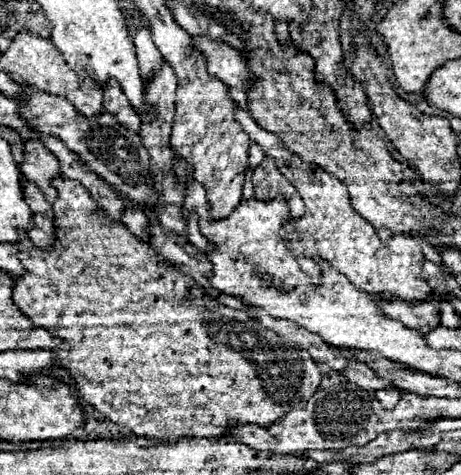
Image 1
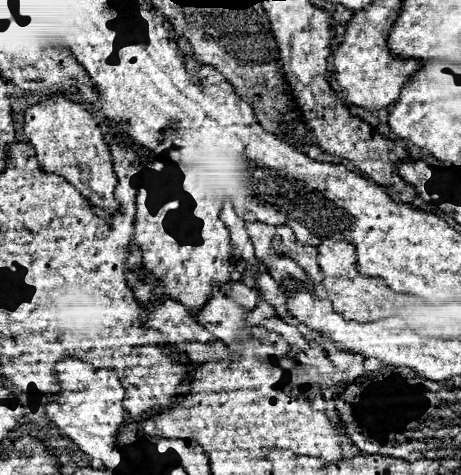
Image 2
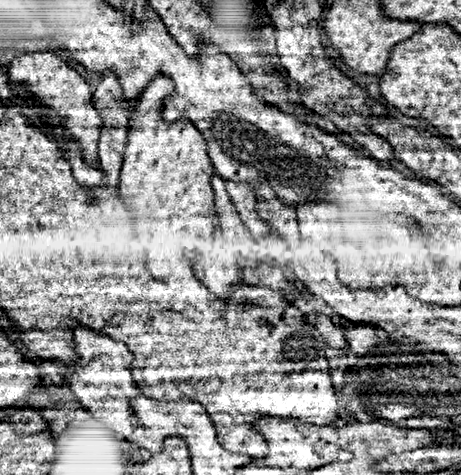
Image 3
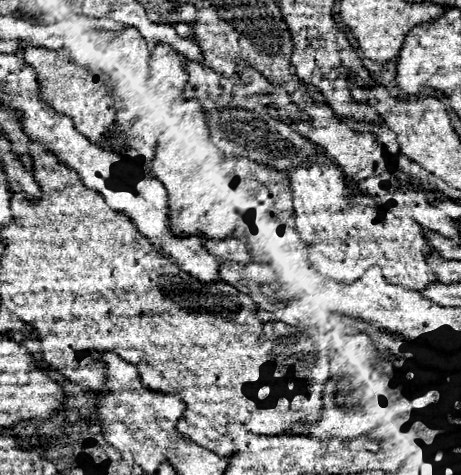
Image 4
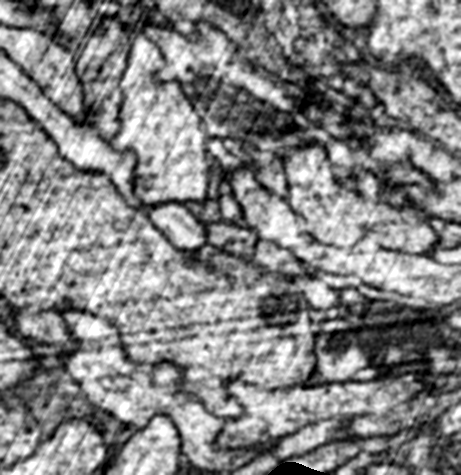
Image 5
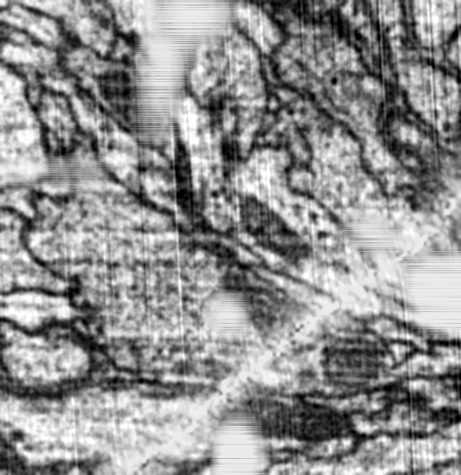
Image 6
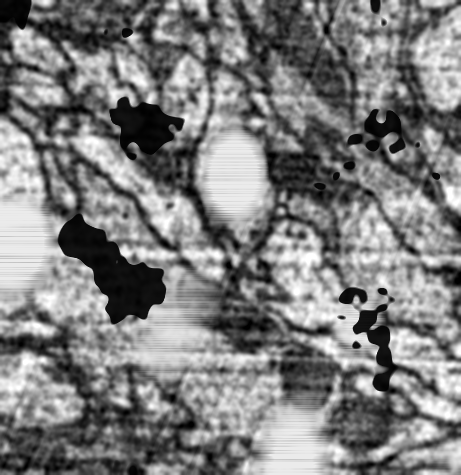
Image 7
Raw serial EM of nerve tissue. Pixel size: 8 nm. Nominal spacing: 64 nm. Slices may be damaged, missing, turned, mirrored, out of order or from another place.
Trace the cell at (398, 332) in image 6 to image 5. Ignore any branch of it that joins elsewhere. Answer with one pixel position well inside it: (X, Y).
(319, 298)

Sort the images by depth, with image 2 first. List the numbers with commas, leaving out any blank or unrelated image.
2, 3, 5, 4, 7, 1, 6

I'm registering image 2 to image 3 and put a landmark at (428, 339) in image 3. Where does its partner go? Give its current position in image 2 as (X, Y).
(424, 372)

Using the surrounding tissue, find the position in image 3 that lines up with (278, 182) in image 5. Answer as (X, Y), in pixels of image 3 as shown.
(285, 222)

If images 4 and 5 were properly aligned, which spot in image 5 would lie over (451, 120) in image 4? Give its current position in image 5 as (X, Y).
(433, 78)

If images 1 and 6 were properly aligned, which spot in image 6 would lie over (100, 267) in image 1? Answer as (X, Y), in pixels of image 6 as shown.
(107, 213)

